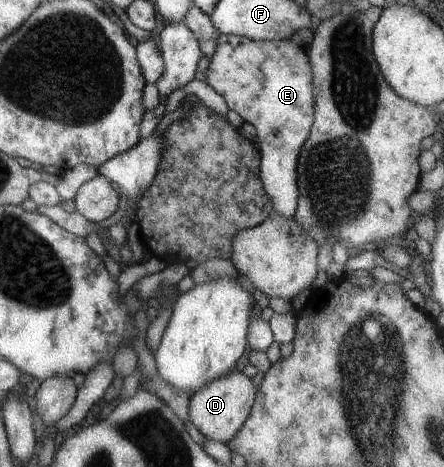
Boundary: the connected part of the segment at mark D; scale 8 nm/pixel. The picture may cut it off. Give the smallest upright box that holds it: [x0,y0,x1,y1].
[188,369,255,443]

